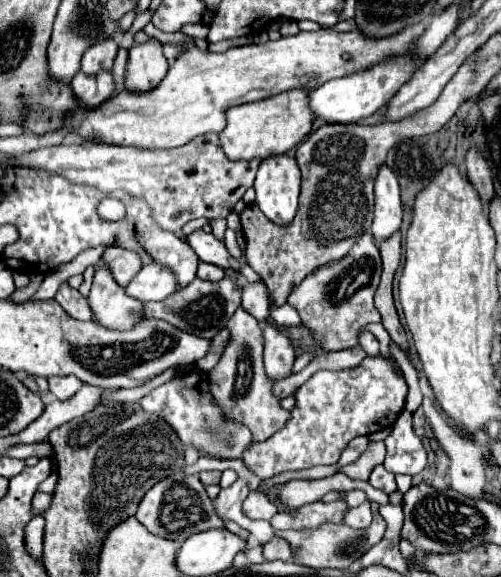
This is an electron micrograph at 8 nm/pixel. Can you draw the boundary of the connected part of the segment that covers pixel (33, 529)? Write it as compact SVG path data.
M32 518L26 526L26 544L30 546L30 554L42 556L42 538L44 538L44 518Z

